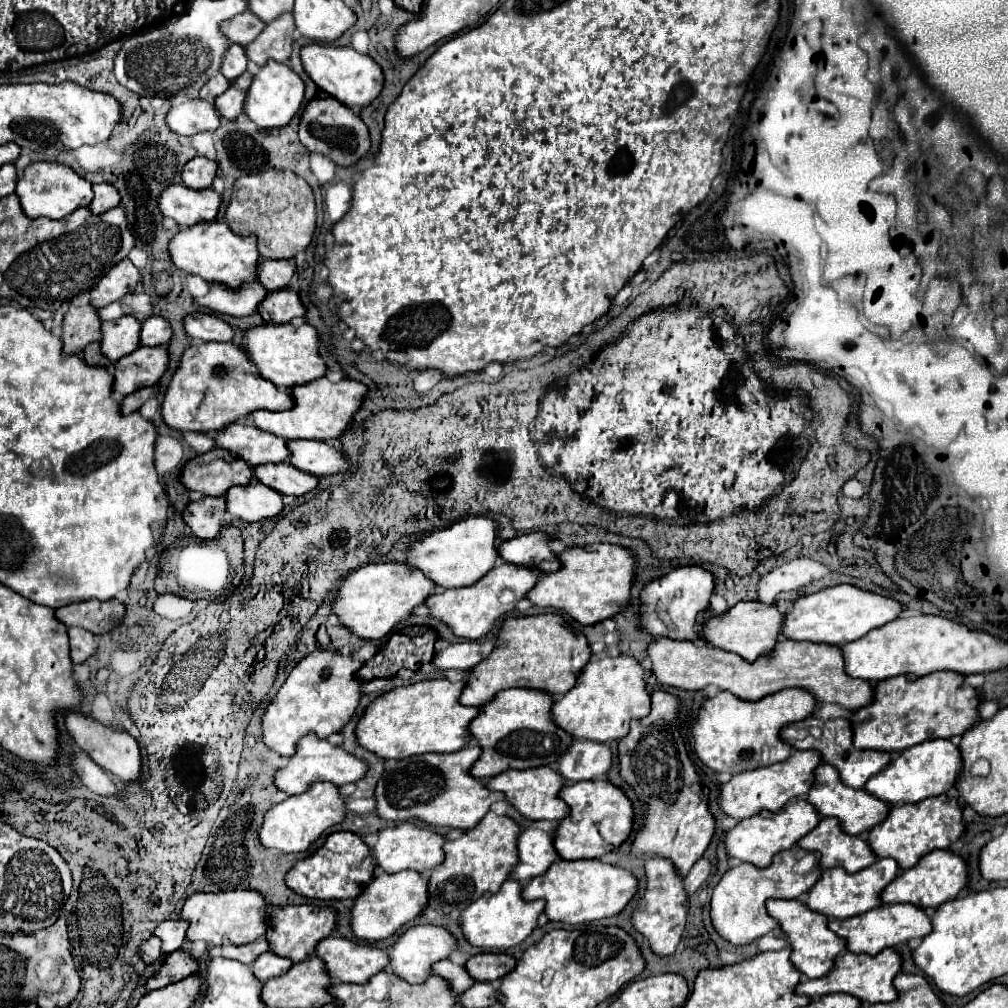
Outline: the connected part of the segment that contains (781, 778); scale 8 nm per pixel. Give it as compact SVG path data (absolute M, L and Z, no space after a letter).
M807 749L807 751L791 753L791 757L781 761L781 763L733 775L733 779L721 787L721 795L719 795L721 797L721 809L737 821L759 815L761 811L773 811L775 813L789 799L807 797L807 793L815 785L815 769L821 765L821 761L823 759L821 759L819 751Z

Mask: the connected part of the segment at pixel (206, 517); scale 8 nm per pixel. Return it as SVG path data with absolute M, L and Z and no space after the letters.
M203 497L199 501L191 501L183 511L183 517L199 539L215 539L223 527L225 513L225 497Z

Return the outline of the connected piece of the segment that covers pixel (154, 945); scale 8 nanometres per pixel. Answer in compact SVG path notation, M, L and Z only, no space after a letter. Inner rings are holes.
M151 937L147 943L143 943L143 961L145 963L157 963L163 959L161 941L157 937Z

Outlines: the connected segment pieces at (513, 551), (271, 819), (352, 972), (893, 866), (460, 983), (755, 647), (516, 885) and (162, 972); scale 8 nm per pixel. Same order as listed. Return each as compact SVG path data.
M533 531L533 533L525 533L519 535L515 539L509 539L501 545L501 559L513 563L513 565L525 565L525 567L537 567L541 573L551 573L551 571L559 571L561 561L557 557L557 553L551 551L549 543L553 541L551 535L541 533L541 531Z
M329 781L315 783L309 791L293 795L283 803L271 807L265 815L259 839L265 847L275 849L279 853L301 853L307 851L325 833L325 829L339 825L345 819L345 813L345 797L339 793L339 787Z
M343 937L323 939L315 955L325 961L327 973L337 983L367 983L375 973L389 967L387 951Z
M877 859L871 867L857 871L857 873L847 873L843 869L825 869L823 877L819 883L809 891L807 905L813 911L821 911L829 919L847 919L861 915L865 911L877 909L881 905L881 893L883 889L899 875L899 865L895 859Z
M443 959L441 963L435 963L435 973L443 975L451 983L451 989L455 989L459 995L475 985L475 979L467 973L465 965L457 965L449 959Z
M741 601L735 607L731 607L721 619L709 619L703 631L707 643L737 653L751 663L759 657L767 657L773 651L779 637L783 635L783 623L785 623L785 615L779 613L777 605L773 603L767 605L761 601Z
M507 879L497 893L483 893L461 913L461 927L467 941L485 949L507 949L525 941L537 927L537 919L545 909L545 901L525 901L523 885L517 879Z
M177 949L175 953L171 953L171 955L165 959L163 967L159 969L159 973L157 973L153 979L147 981L147 989L153 991L153 989L167 987L169 983L181 981L181 979L185 979L187 975L197 973L197 969L199 969L199 961L197 961L193 955L189 955L187 951Z

